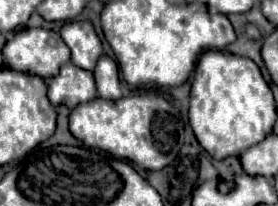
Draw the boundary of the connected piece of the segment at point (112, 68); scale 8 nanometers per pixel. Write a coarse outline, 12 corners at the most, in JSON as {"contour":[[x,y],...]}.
{"contour":[[102,56],[94,68],[100,98],[118,100],[120,76],[112,58]]}

